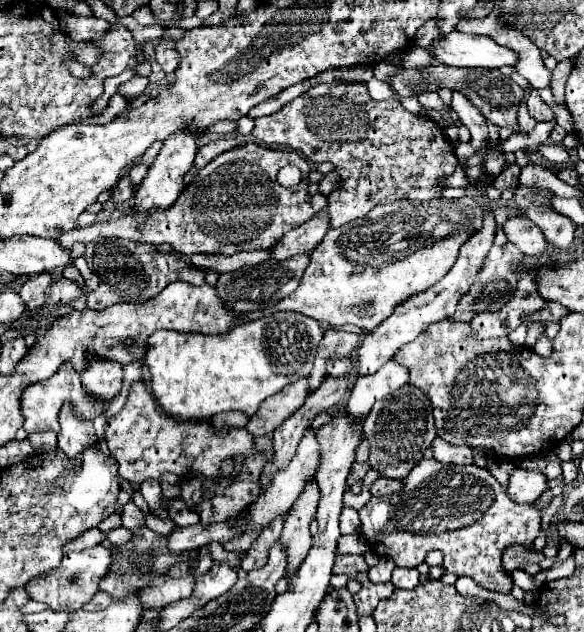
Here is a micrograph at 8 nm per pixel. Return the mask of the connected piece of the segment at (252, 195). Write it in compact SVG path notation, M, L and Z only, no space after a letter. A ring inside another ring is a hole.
M245 143L229 149L205 165L193 181L181 191L169 209L151 209L145 217L119 217L117 221L97 223L67 231L57 239L63 247L75 242L85 245L100 237L121 237L137 243L161 245L169 243L177 253L191 257L195 253L235 255L241 251L271 249L287 231L315 217L309 187L311 163L295 151L273 151L257 143ZM285 165L297 165L303 179L297 187L285 189L277 181L277 173Z

